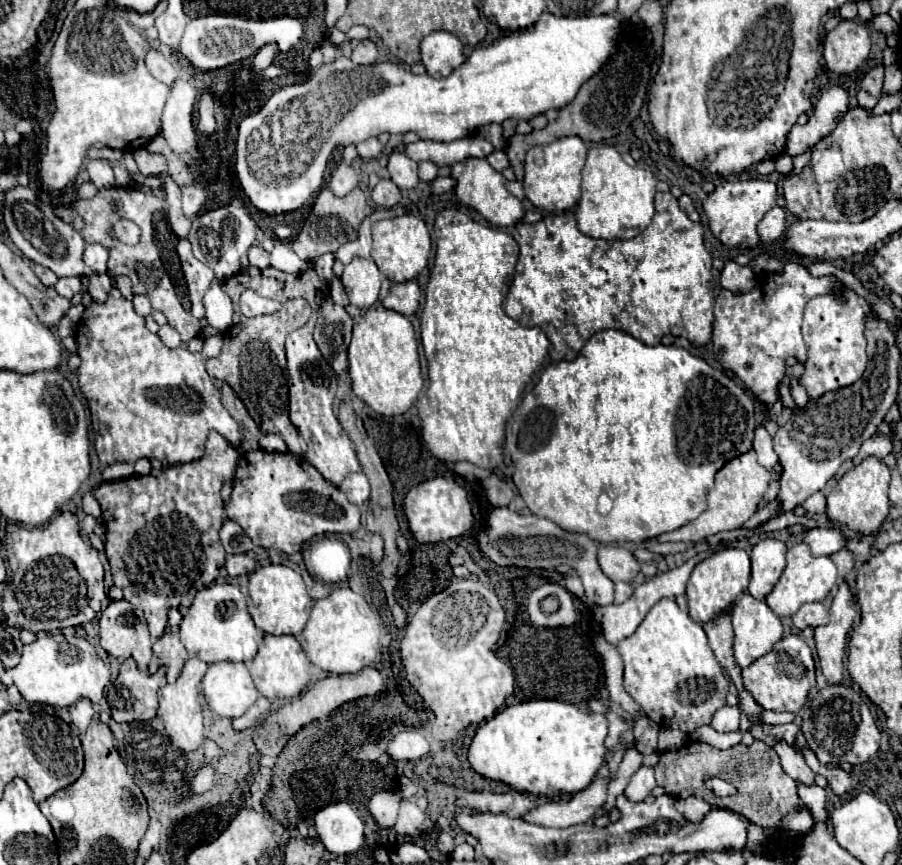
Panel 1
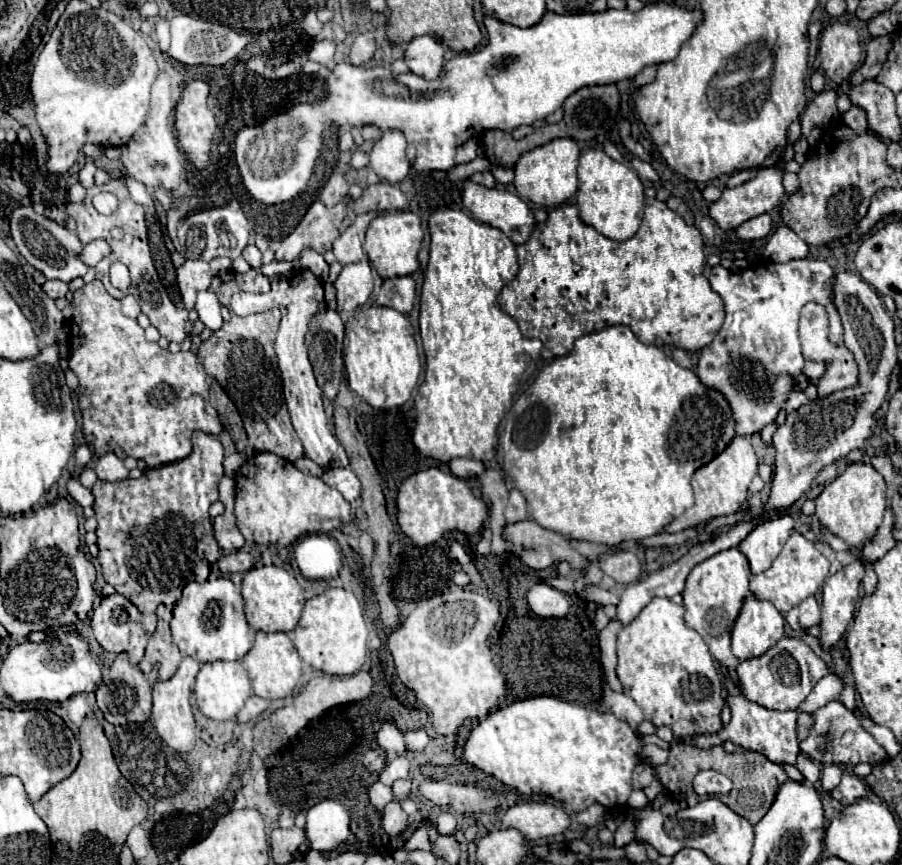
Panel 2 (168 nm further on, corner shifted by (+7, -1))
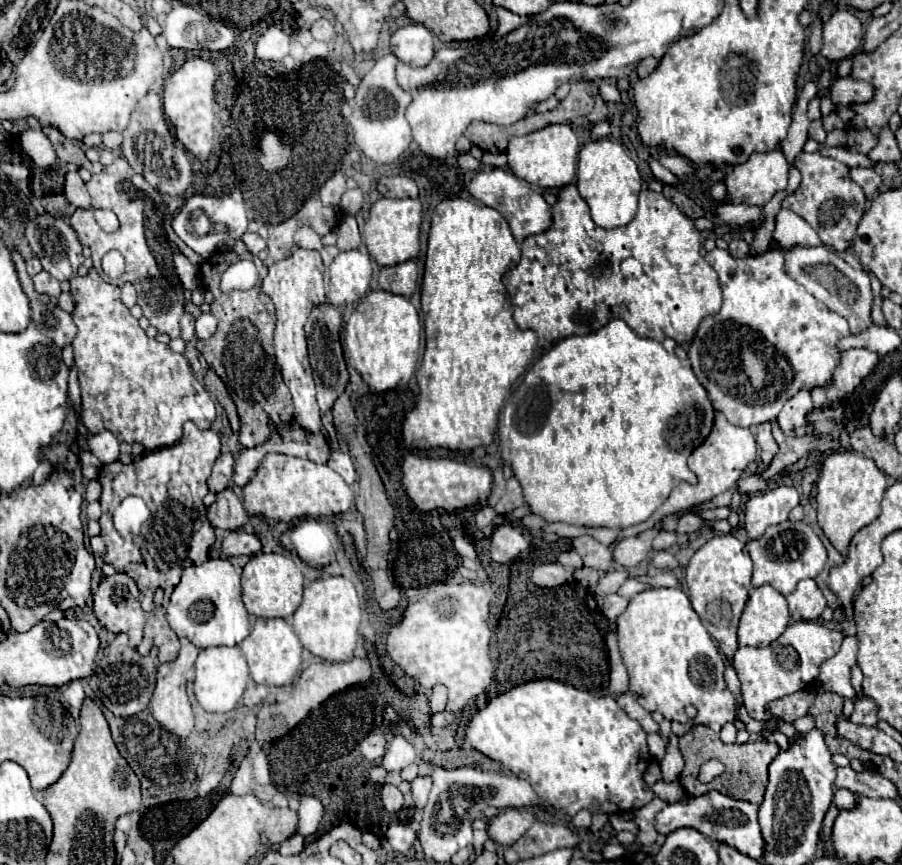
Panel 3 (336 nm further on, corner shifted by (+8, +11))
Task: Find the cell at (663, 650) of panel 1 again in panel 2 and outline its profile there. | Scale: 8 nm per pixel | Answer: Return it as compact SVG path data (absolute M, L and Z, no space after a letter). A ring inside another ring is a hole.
M655 598L631 624L623 626L617 636L617 676L625 694L643 710L645 720L655 726L669 726L675 738L717 734L723 730L721 708L725 706L721 676L705 640L685 626L683 614L683 606L669 598Z

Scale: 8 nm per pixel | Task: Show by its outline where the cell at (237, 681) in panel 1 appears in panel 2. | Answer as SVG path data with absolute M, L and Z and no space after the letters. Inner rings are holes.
M207 662L195 680L195 698L199 710L211 720L231 720L243 708L245 700L251 696L251 680L241 662Z

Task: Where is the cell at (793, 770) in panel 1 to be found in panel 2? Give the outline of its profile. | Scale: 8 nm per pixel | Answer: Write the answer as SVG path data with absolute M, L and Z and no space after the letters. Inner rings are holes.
M725 672L727 678L727 704L731 706L731 722L725 726L725 732L721 732L721 736L691 736L685 738L681 742L689 742L689 744L697 744L699 748L709 748L713 744L723 744L725 740L733 740L737 746L745 748L745 750L755 750L765 754L771 762L775 764L795 764L795 758L799 754L799 738L797 738L797 710L785 710L785 712L777 712L777 710L769 710L769 708L761 708L759 704L753 704L749 700L745 700L745 696L739 692L737 684L733 684Z

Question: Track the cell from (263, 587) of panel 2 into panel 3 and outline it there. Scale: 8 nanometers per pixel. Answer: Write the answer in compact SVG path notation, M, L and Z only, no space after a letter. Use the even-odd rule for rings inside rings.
M258 552L250 558L250 562L244 566L241 577L242 600L244 608L258 618L282 618L290 624L288 618L294 614L294 610L302 602L302 586L304 586L304 576L296 568L296 564L282 556L282 554L264 554Z

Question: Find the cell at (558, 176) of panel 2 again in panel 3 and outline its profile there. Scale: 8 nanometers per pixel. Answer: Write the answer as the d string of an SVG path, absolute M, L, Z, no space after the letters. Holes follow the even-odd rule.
M552 124L542 130L530 132L526 136L514 136L510 138L506 156L510 170L526 180L528 184L540 186L540 188L562 188L570 184L576 176L576 164L578 164L578 138L574 130L568 124Z

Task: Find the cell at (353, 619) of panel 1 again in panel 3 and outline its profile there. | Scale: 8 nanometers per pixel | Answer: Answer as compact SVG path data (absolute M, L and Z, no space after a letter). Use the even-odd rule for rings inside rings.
M344 576L318 578L304 588L304 600L292 616L292 626L302 646L328 662L344 662L354 656L362 608L354 584Z

